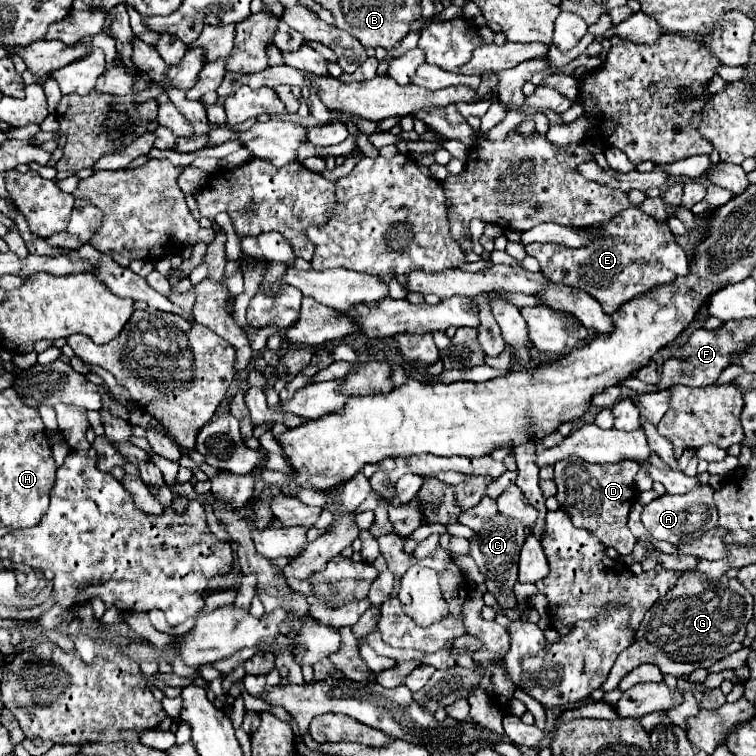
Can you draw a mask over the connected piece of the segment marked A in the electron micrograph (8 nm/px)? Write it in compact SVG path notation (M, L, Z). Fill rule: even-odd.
M700 485L686 495L670 495L664 493L660 499L648 503L642 511L642 523L658 541L668 541L672 545L678 543L692 543L700 539L706 531L714 529L718 523L718 511L712 499L714 489L710 485Z

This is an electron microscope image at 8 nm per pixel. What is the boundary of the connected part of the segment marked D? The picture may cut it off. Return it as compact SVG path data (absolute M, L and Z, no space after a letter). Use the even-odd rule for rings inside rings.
M574 457L566 467L562 461L554 465L554 483L558 485L556 499L560 509L564 509L574 527L590 529L606 547L614 547L620 555L632 553L636 539L628 529L628 513L636 499L634 477L638 473L638 465L628 461L628 467L606 467L606 465L590 465L578 457Z

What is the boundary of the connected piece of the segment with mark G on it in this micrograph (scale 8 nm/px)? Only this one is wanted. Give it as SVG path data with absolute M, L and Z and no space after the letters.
M686 571L678 579L676 587L658 599L654 607L650 607L636 631L636 643L618 655L606 683L600 689L604 693L616 689L620 679L642 663L654 663L662 673L670 673L674 677L690 675L700 667L708 669L728 653L744 647L742 641L750 619L752 595L742 583L738 583L738 579L728 579L722 575L720 579L710 581L698 571Z

